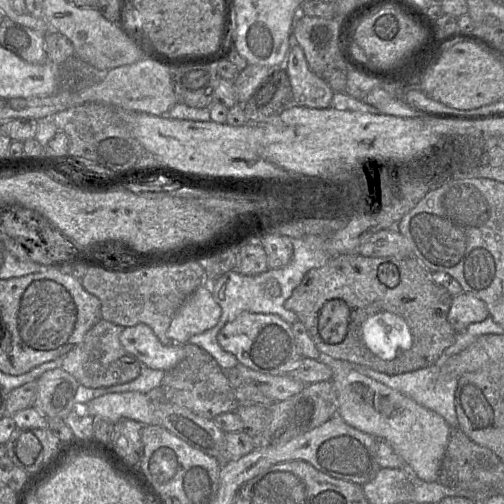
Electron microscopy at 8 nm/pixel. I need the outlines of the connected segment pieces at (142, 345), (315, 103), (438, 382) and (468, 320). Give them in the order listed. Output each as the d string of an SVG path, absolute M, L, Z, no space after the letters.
M146 324L124 327L120 334L120 342L142 365L152 369L167 371L185 357L183 344L163 345Z
M298 44L291 46L284 61L284 70L297 105L314 109L330 107L334 91L310 69L304 51Z
M439 362L422 369L398 375L388 375L368 368L357 369L367 377L405 394L418 404L439 414L449 426L458 427L455 409L457 379L452 378L448 373L446 374L446 372L443 372Z
M465 292L453 297L448 312L448 321L456 333L488 317L488 308L481 299Z

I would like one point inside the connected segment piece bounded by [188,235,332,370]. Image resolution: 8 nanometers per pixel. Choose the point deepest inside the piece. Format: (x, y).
(266, 293)

